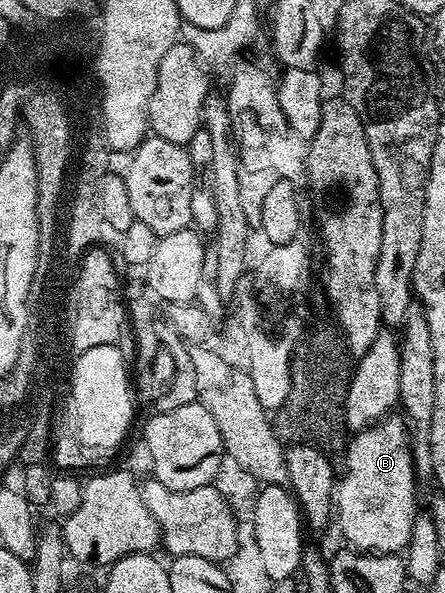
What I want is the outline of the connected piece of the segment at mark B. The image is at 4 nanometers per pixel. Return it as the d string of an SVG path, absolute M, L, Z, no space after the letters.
M393 413L358 431L348 440L343 462L349 472L340 476L335 487L335 519L341 522L341 531L350 548L366 553L401 553L409 546L413 522L419 517L417 511L417 483L411 431L400 414Z

